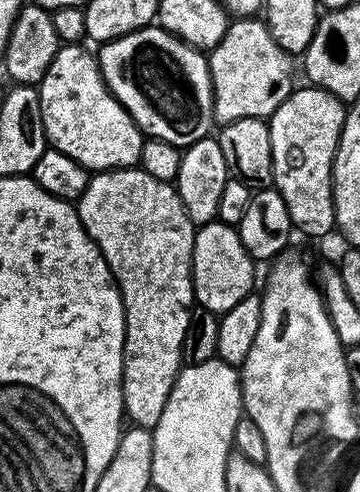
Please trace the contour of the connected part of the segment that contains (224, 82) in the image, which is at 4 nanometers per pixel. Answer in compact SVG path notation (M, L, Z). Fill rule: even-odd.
M260 20L233 21L219 44L207 55L207 60L217 123L243 118L271 119L294 89L292 66L288 63L290 55L276 46L265 23Z

